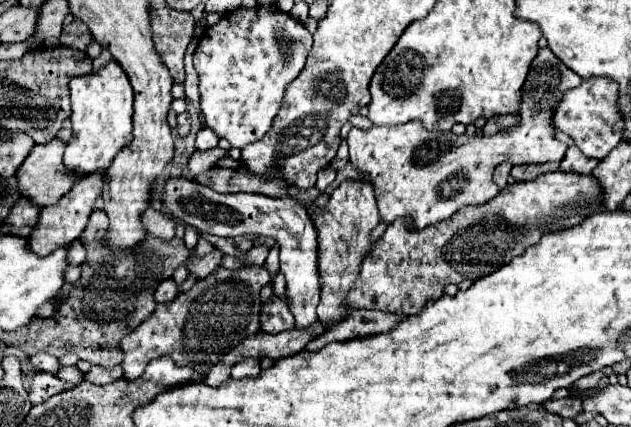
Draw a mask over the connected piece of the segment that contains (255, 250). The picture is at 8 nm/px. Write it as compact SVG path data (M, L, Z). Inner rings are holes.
M266 245L252 247L252 249L248 251L248 257L246 257L246 261L248 261L248 263L254 263L254 265L264 265L264 261L266 261L266 255L268 255L268 247L266 247Z

